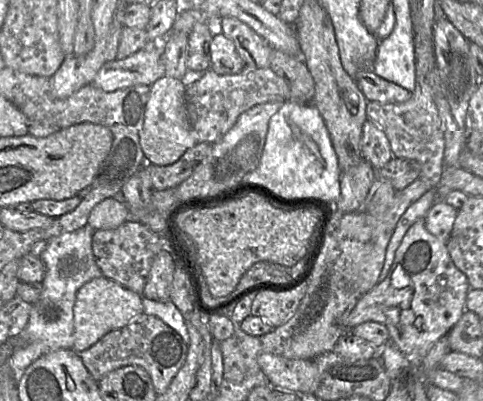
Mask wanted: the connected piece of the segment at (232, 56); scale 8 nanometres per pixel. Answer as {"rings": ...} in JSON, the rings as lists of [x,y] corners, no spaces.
{"rings":[[[216,29],[210,41],[209,55],[210,69],[219,75],[236,74],[246,66],[233,41]]]}

